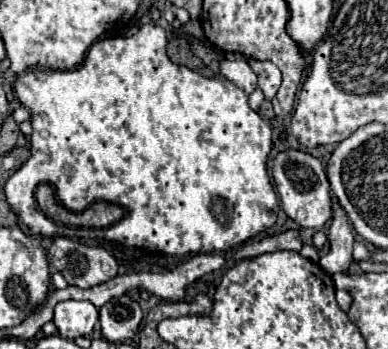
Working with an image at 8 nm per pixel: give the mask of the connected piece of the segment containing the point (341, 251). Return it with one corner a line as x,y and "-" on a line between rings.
332,202
332,226
328,232
328,242
330,242
330,252
320,258
320,266
328,274
348,274
350,264
354,262
352,258
352,244
354,236
348,224
348,218
344,210
338,206
338,202

